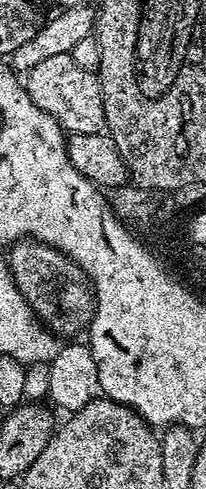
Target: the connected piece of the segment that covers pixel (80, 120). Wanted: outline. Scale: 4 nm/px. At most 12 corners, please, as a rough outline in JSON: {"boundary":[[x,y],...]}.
{"boundary":[[71,54],[26,74],[30,100],[69,135],[105,129],[100,79]]}

